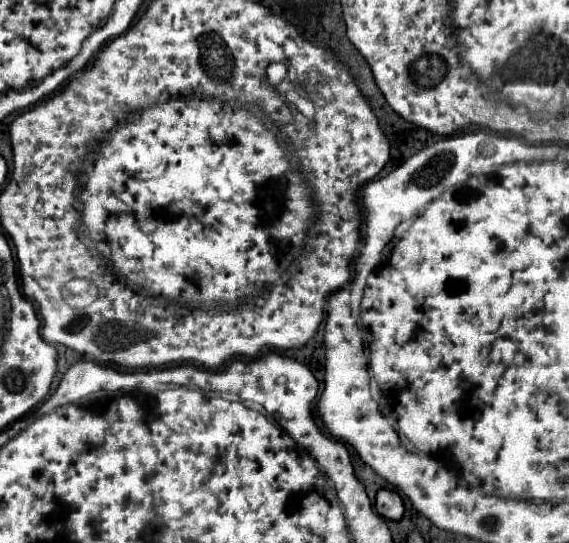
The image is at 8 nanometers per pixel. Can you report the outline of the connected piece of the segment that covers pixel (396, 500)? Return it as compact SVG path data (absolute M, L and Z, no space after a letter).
M378 490L376 494L376 512L388 520L400 520L402 514L404 514L404 504L402 504L402 498L398 492L394 490Z

